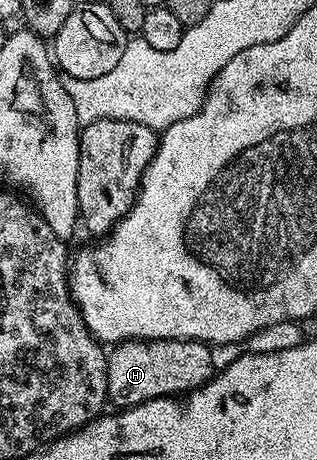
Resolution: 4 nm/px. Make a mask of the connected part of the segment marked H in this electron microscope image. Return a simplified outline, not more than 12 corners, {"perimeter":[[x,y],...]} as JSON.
{"perimeter":[[200,340],[125,342],[107,353],[116,410],[200,388]]}

